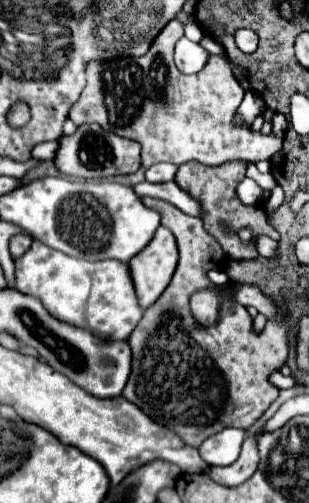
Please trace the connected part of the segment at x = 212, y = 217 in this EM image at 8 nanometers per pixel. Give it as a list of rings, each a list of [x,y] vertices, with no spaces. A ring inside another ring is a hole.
[[[188,161],[188,163],[180,165],[178,173],[176,173],[176,183],[184,191],[192,193],[192,197],[196,197],[202,203],[204,227],[210,229],[208,233],[212,233],[218,239],[222,249],[232,259],[256,259],[258,257],[258,251],[254,245],[244,245],[238,239],[238,229],[242,229],[242,227],[250,227],[254,231],[254,235],[266,235],[272,239],[280,239],[278,231],[270,229],[270,223],[266,221],[266,214],[262,207],[244,205],[238,201],[236,185],[246,177],[246,169],[248,169],[248,161],[230,161],[230,163],[222,163],[218,167],[206,167],[198,161]],[[226,223],[228,223],[228,229],[224,229]]]

